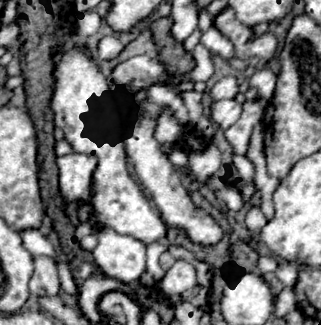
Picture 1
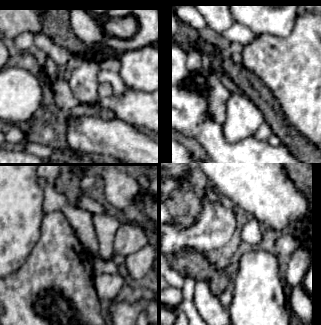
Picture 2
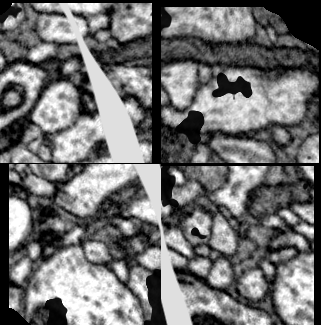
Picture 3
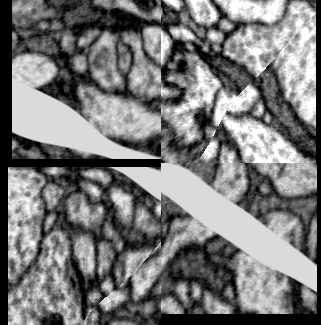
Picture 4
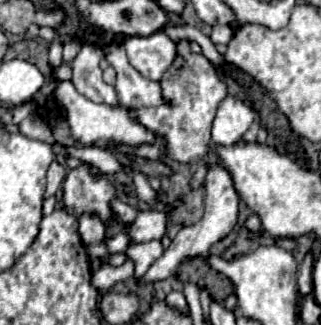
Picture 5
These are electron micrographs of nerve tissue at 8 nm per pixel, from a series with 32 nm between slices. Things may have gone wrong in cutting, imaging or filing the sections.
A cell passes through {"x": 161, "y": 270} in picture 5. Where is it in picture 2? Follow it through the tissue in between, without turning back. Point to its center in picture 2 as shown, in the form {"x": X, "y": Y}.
{"x": 216, "y": 225}

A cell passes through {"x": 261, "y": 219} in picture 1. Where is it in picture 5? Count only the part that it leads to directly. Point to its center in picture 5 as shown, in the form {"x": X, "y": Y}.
{"x": 56, "y": 173}

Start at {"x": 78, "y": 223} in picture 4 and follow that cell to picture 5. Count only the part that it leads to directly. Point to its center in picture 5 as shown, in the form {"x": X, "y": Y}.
{"x": 82, "y": 193}

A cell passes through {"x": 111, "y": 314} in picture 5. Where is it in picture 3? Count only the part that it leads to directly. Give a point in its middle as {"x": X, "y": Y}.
{"x": 254, "y": 285}

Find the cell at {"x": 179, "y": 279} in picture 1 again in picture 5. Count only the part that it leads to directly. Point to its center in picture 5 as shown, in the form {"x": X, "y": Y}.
{"x": 87, "y": 78}

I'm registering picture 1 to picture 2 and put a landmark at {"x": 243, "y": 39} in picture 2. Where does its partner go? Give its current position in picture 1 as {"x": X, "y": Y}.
{"x": 33, "y": 236}

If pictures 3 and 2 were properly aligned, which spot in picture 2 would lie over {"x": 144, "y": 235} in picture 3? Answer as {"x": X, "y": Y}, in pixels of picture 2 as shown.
{"x": 94, "y": 198}

